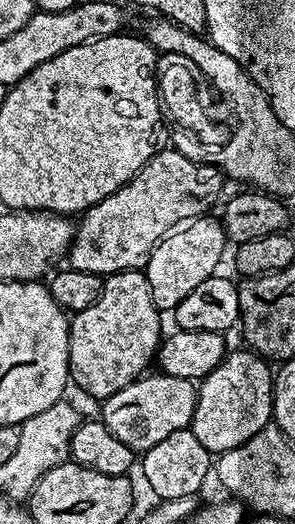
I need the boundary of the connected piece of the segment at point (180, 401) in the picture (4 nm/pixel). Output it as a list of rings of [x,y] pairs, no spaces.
[[[162,374],[151,375],[140,376],[101,404],[101,419],[109,434],[125,442],[125,446],[129,446],[137,454],[148,452],[153,446],[157,446],[157,442],[161,442],[161,438],[169,438],[169,434],[188,427],[195,413],[196,381]]]

